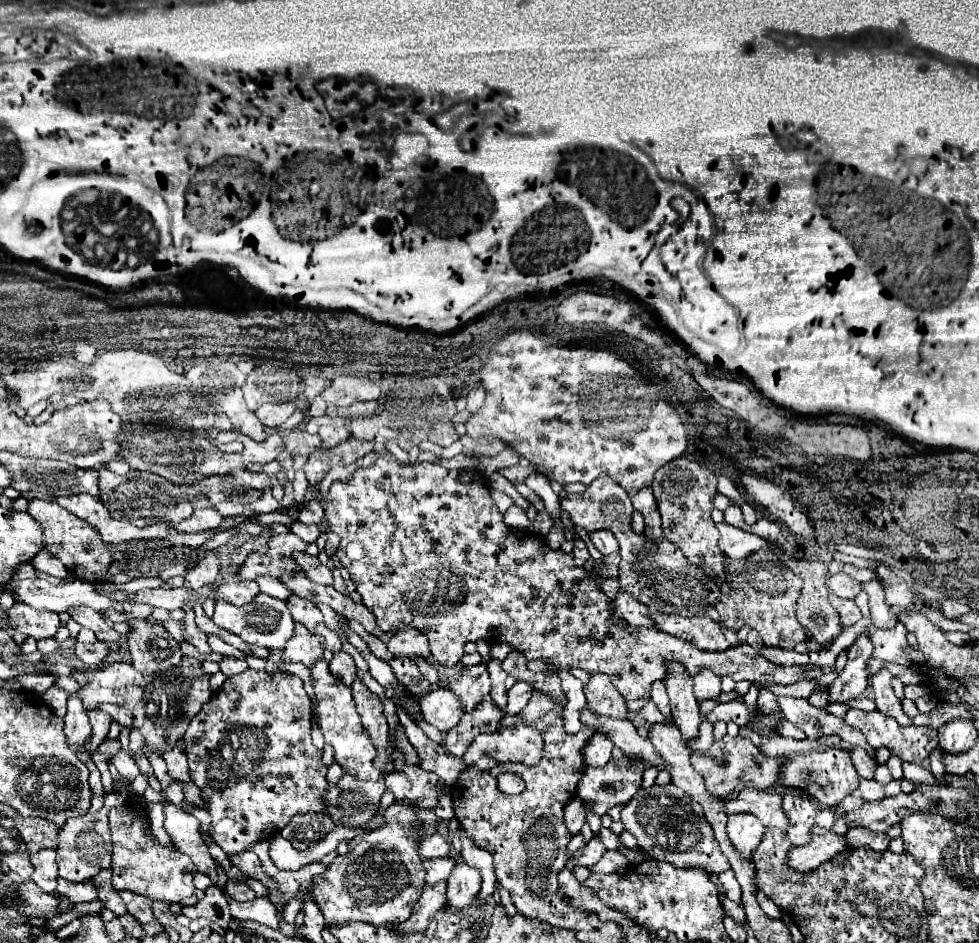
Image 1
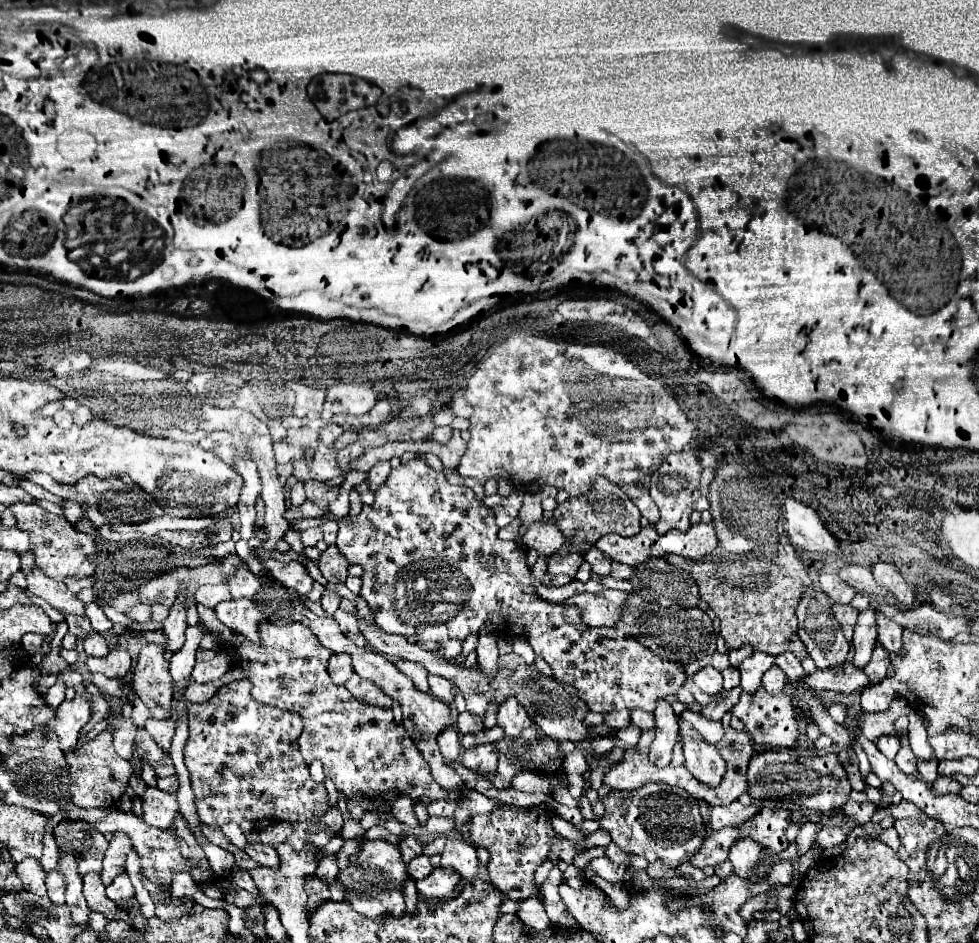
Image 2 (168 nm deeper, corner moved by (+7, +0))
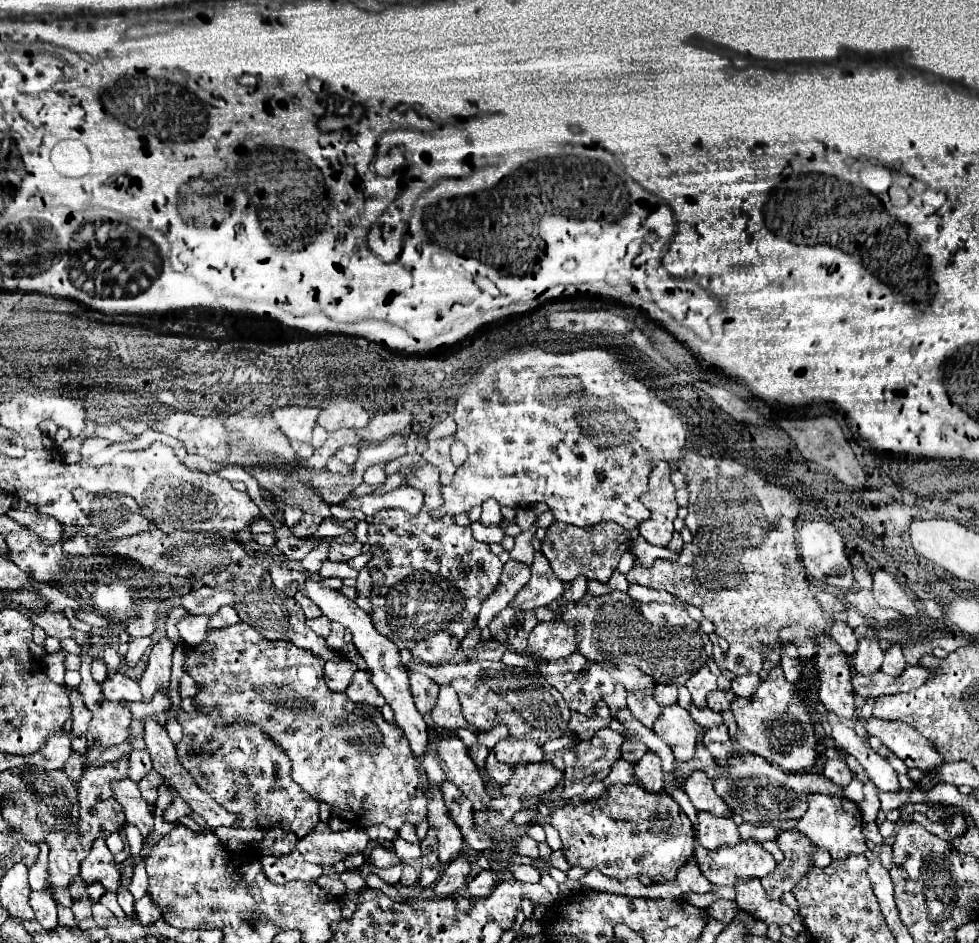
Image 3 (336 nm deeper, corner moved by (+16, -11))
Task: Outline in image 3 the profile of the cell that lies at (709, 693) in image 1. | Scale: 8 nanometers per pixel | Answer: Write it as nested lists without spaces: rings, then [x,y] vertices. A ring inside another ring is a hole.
[[[702,667],[696,675],[692,675],[688,681],[686,681],[686,687],[692,695],[692,703],[698,707],[698,709],[704,709],[706,707],[706,697],[710,691],[716,689],[716,677],[710,673],[708,667]]]

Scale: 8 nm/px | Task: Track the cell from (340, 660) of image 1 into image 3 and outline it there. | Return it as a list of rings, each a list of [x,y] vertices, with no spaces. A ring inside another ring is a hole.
[[[344,659],[340,663],[334,663],[334,661],[326,661],[326,667],[324,667],[324,679],[326,679],[326,685],[334,691],[344,691],[352,679],[352,675],[356,673],[358,665]]]

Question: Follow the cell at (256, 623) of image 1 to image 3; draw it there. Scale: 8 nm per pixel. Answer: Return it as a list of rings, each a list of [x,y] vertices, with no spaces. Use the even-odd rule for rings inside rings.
[[[220,607],[220,611],[214,617],[210,617],[208,627],[212,627],[212,629],[216,629],[216,627],[230,627],[230,625],[234,625],[238,621],[240,621],[240,617],[238,617],[238,613],[232,607]]]

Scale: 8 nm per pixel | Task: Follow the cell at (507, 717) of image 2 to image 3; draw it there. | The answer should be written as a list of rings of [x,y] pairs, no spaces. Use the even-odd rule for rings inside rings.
[[[504,737],[496,743],[496,757],[498,761],[506,763],[506,765],[514,765],[520,761],[542,761],[544,759],[544,751],[542,747],[538,747],[532,739],[528,737]]]

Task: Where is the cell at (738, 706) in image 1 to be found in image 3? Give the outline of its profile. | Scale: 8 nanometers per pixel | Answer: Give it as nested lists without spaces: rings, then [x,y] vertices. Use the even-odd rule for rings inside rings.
[[[780,665],[770,669],[768,679],[760,683],[756,693],[750,699],[736,697],[732,703],[732,713],[738,723],[736,743],[742,751],[764,757],[770,763],[778,763],[780,767],[788,767],[788,773],[802,773],[814,767],[816,761],[816,715],[812,705],[804,701],[804,693],[808,683],[788,683],[782,675]]]

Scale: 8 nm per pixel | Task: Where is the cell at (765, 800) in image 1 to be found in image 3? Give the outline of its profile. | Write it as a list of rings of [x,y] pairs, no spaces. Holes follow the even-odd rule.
[[[698,813],[696,833],[696,841],[710,851],[726,845],[733,846],[741,841],[738,826],[732,817],[717,817],[712,813]]]

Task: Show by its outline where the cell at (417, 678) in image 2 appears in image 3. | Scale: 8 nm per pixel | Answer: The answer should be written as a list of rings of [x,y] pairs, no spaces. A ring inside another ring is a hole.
[[[410,673],[410,691],[412,691],[416,709],[422,715],[428,715],[430,709],[434,707],[434,701],[438,695],[438,685],[428,677],[418,677],[416,673]]]

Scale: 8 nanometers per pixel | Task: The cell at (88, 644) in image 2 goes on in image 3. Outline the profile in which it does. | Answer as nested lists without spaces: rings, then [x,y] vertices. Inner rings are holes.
[[[94,659],[94,661],[92,661],[92,677],[94,677],[94,681],[98,681],[98,683],[102,683],[102,681],[108,677],[108,669],[106,669],[106,665],[104,665],[102,659]]]

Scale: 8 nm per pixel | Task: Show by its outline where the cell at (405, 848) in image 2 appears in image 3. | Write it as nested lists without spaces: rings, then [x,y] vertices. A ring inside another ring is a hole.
[[[376,845],[370,853],[370,861],[376,865],[376,867],[394,867],[400,863],[398,855],[394,853],[394,849],[388,849],[388,847],[382,847],[382,845]]]

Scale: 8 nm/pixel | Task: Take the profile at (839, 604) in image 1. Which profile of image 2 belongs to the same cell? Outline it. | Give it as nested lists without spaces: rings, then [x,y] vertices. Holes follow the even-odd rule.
[[[833,604],[833,614],[837,618],[837,622],[841,624],[843,628],[843,634],[847,640],[853,638],[853,628],[857,624],[857,616],[859,616],[859,610],[855,610],[853,606],[841,606],[841,604]]]

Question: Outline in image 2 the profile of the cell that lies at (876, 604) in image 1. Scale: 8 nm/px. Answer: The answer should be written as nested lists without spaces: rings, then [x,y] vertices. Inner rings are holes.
[[[877,612],[877,624],[879,624],[879,642],[889,652],[897,652],[901,648],[903,628],[897,622],[893,622],[891,618],[885,618],[885,614],[881,614],[881,612]]]

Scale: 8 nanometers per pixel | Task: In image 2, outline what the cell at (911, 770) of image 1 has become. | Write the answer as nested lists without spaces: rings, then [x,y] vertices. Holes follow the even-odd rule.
[[[881,736],[881,738],[877,740],[877,748],[879,748],[887,758],[893,760],[900,749],[900,742],[895,736]]]

